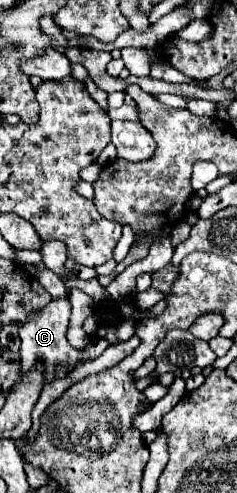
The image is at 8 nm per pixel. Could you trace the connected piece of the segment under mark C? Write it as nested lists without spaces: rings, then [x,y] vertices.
[[[58,297],[52,299],[46,307],[42,307],[40,311],[36,311],[36,315],[28,315],[28,319],[24,321],[24,325],[20,327],[20,339],[22,339],[22,347],[20,347],[20,357],[22,357],[22,373],[28,373],[34,365],[36,359],[44,361],[44,375],[46,375],[46,383],[54,381],[54,373],[56,373],[56,365],[70,365],[70,367],[78,367],[94,357],[98,357],[106,347],[108,341],[94,341],[90,343],[86,349],[78,351],[74,349],[68,339],[66,339],[66,331],[68,331],[68,323],[70,323],[70,299],[68,297]]]

